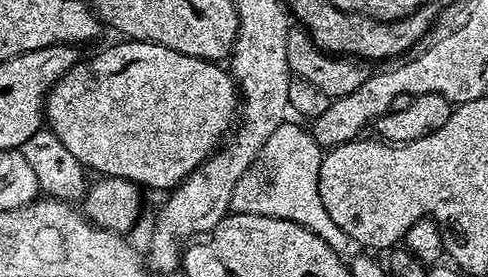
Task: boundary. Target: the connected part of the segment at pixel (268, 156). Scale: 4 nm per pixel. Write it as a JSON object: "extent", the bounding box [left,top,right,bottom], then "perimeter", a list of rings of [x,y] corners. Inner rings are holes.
{"extent":[231,122,351,253],"perimeter":[[[300,122],[297,123],[281,123],[279,129],[267,137],[267,145],[263,145],[257,160],[243,177],[239,177],[231,193],[231,208],[239,215],[251,213],[295,221],[295,225],[303,225],[303,229],[311,229],[311,233],[327,241],[333,251],[345,253],[351,247],[351,240],[335,221],[331,221],[331,213],[327,213],[323,201],[319,201],[319,165],[323,148],[306,128],[304,131],[300,127]]]}

